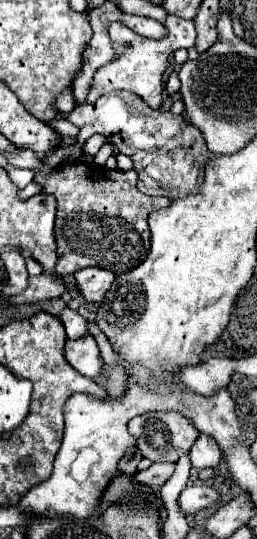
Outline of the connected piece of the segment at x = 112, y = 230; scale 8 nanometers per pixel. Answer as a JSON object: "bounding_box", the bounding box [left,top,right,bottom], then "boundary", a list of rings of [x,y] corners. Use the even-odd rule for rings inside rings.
{"bounding_box":[34,163,168,275],"boundary":[[[66,163],[50,175],[36,173],[34,181],[44,185],[44,193],[52,193],[58,201],[54,237],[58,275],[70,275],[84,267],[100,267],[112,273],[126,273],[138,267],[150,253],[148,215],[168,207],[164,197],[148,197],[136,189],[136,171],[110,171],[98,165]]]}

